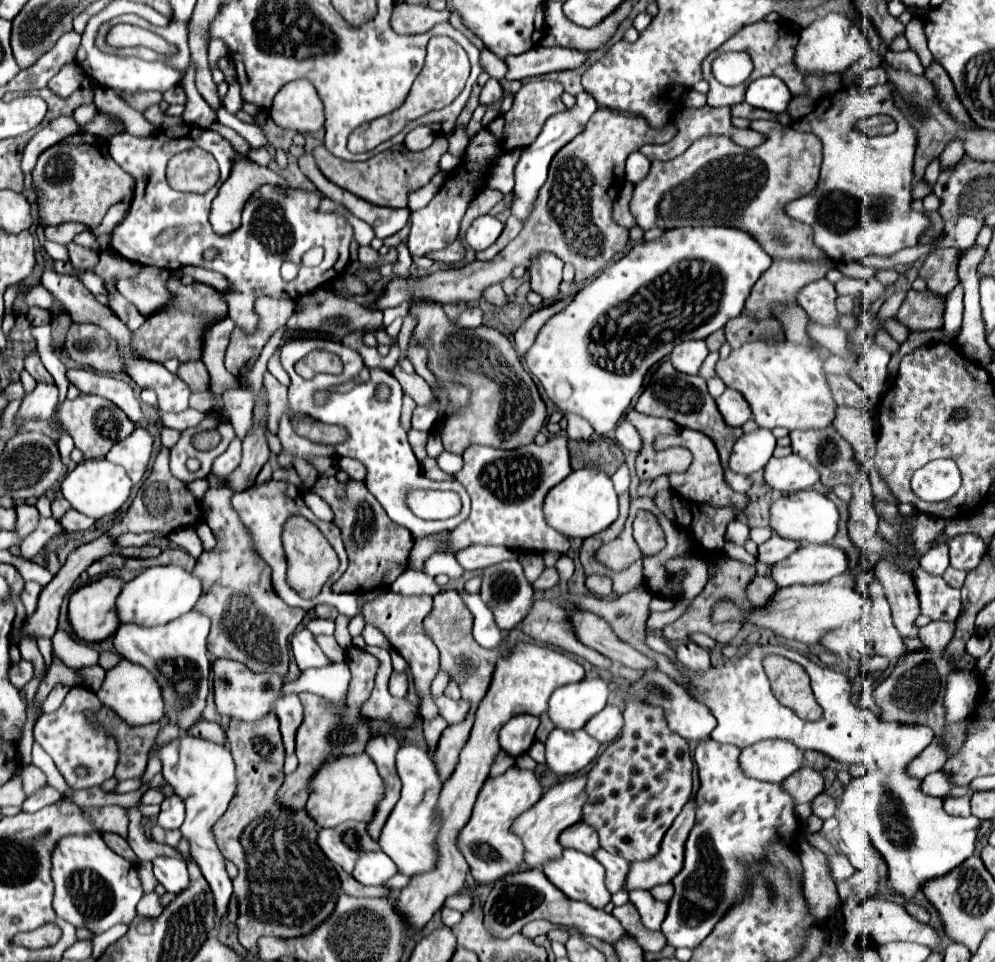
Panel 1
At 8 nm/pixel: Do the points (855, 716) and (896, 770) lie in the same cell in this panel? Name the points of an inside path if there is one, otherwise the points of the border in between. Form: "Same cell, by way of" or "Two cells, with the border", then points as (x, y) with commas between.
Same cell, by way of (872, 741)

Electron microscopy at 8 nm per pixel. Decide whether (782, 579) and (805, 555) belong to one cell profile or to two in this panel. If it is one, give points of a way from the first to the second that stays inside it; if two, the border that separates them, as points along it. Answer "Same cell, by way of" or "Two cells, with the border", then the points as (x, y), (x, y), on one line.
Same cell, by way of (785, 580)

